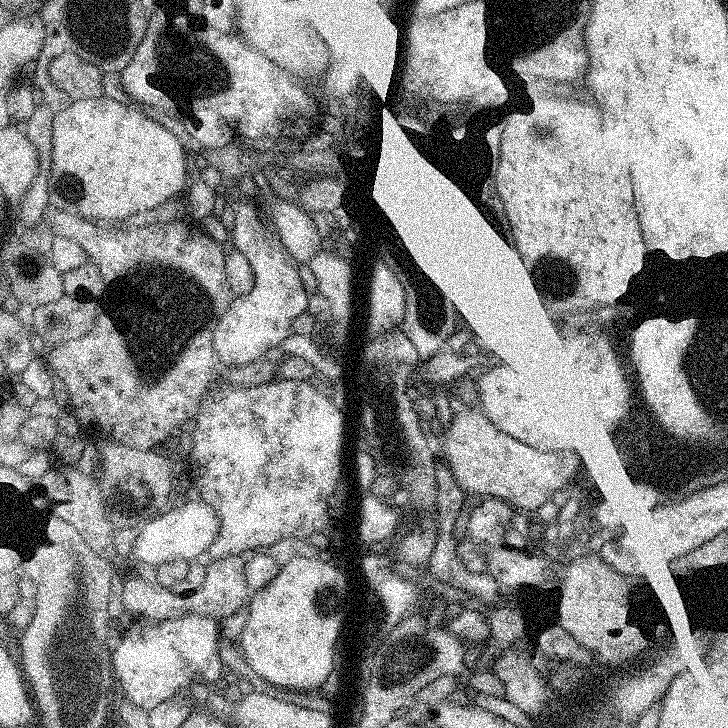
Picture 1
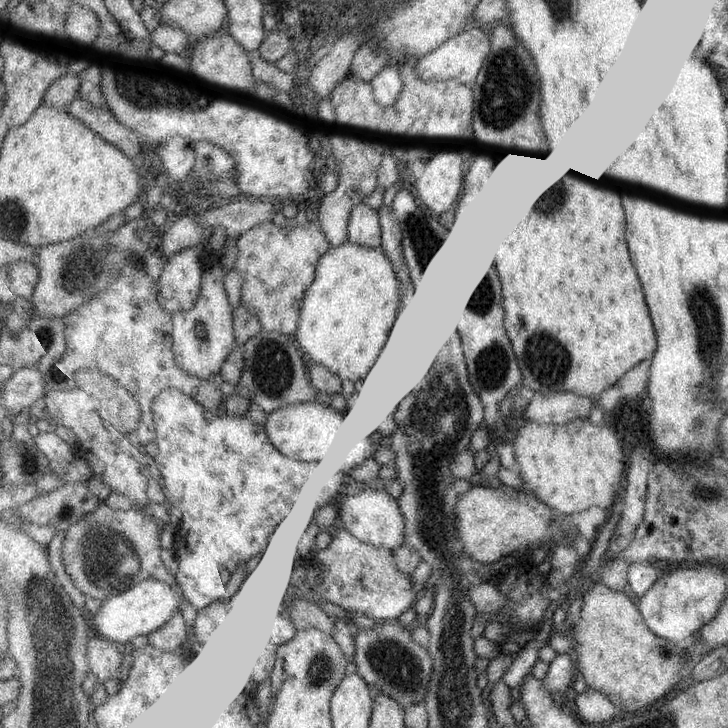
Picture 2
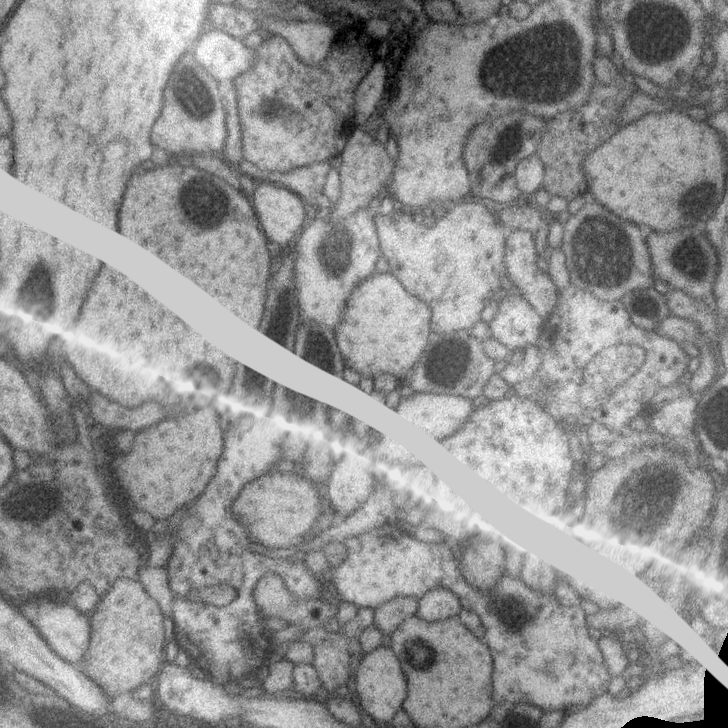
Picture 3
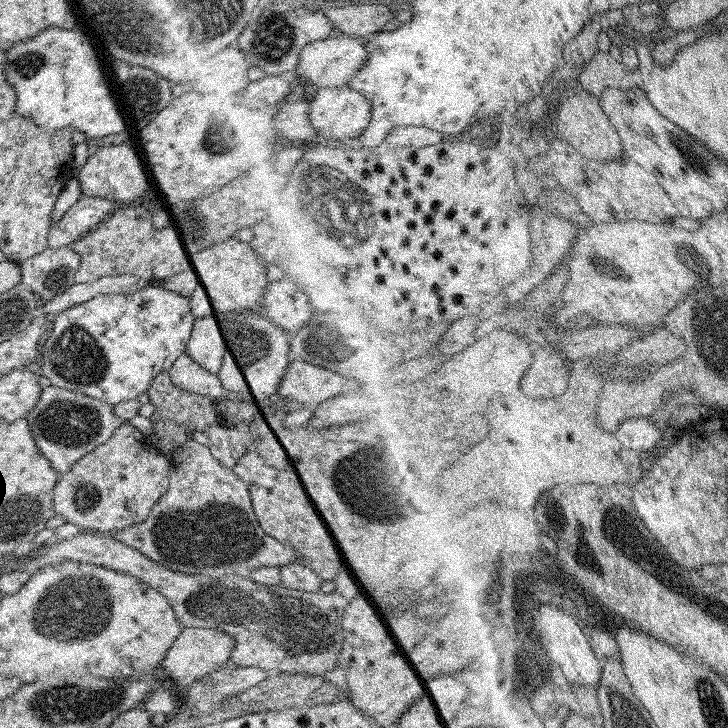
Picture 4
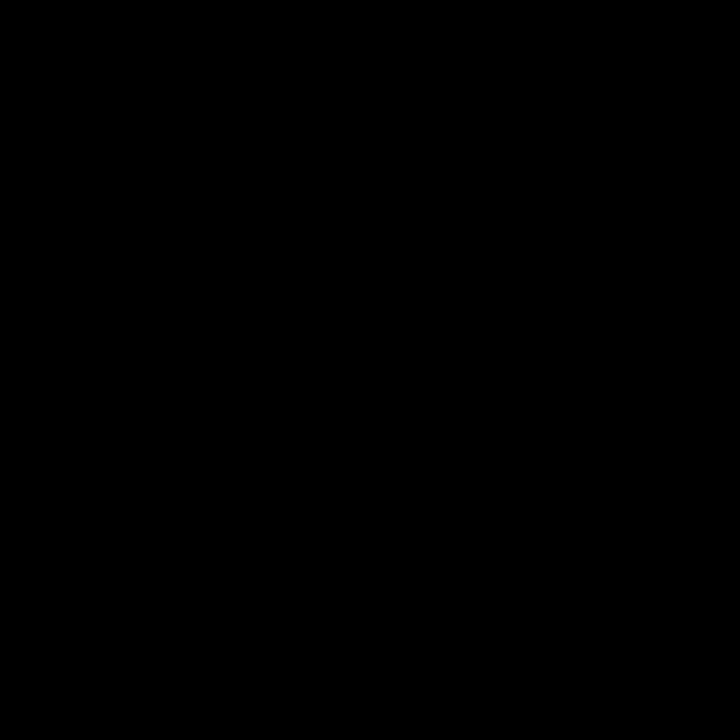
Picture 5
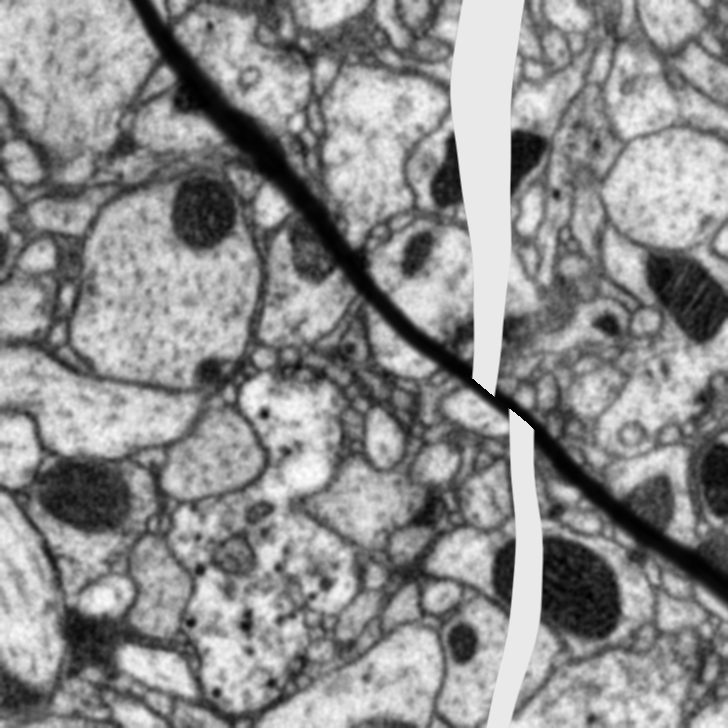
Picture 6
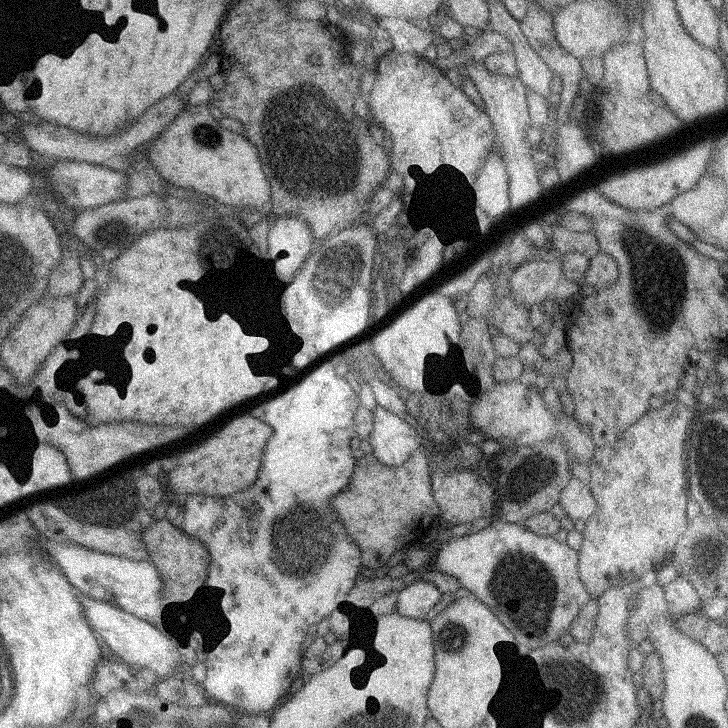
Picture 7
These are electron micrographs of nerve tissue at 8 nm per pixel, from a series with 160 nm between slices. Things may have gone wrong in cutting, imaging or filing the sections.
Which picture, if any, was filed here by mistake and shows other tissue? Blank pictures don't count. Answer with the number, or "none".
4

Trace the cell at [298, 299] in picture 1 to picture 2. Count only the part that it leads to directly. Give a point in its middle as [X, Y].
[203, 338]

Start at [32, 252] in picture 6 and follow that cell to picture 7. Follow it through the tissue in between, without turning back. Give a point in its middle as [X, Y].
[67, 278]

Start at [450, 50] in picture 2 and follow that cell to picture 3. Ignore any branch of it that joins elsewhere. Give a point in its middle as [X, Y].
[221, 57]

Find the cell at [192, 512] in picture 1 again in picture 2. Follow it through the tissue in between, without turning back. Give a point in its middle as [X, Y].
[141, 610]

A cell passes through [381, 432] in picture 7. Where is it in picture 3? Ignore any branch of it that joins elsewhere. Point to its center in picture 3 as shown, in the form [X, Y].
[349, 482]

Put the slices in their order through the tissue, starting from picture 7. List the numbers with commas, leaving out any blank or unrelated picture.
7, 6, 3, 2, 1

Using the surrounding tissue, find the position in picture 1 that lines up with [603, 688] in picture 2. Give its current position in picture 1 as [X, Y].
[566, 631]

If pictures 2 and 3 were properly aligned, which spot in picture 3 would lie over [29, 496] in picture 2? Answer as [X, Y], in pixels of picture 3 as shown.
[720, 443]

